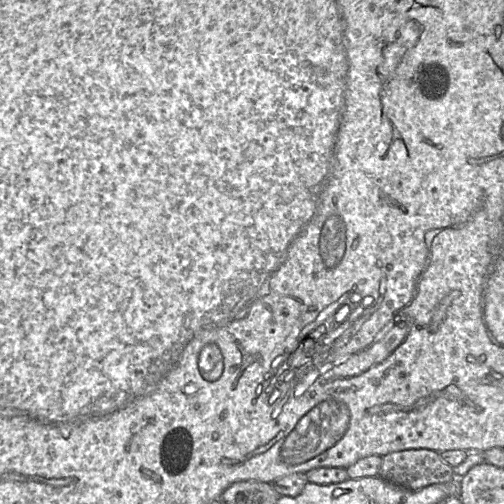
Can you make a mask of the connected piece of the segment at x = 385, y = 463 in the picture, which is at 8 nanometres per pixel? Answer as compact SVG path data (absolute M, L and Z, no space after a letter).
M407 449L382 456L379 477L410 490L456 480L453 467L430 449Z

